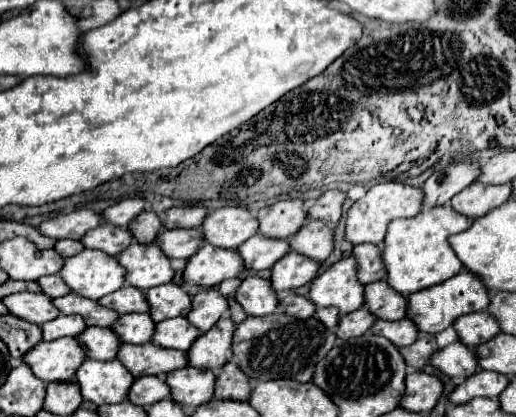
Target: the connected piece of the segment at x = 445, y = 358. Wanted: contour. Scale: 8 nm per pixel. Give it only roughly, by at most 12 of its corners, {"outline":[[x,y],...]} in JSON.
{"outline":[[460,341],[434,353],[430,363],[452,379],[480,369],[476,351]]}

